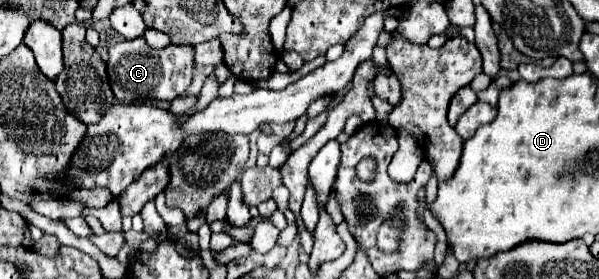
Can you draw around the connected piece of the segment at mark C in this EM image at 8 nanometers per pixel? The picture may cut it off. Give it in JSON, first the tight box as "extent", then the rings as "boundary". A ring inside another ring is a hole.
{"extent":[109,38,195,102],"boundary":[[[143,38],[125,40],[109,50],[109,82],[113,86],[115,98],[123,102],[135,102],[135,100],[175,100],[181,96],[187,86],[191,84],[191,72],[193,72],[193,54],[195,48],[191,44],[187,46],[175,46],[169,44],[163,50],[155,50],[147,46]]]}

